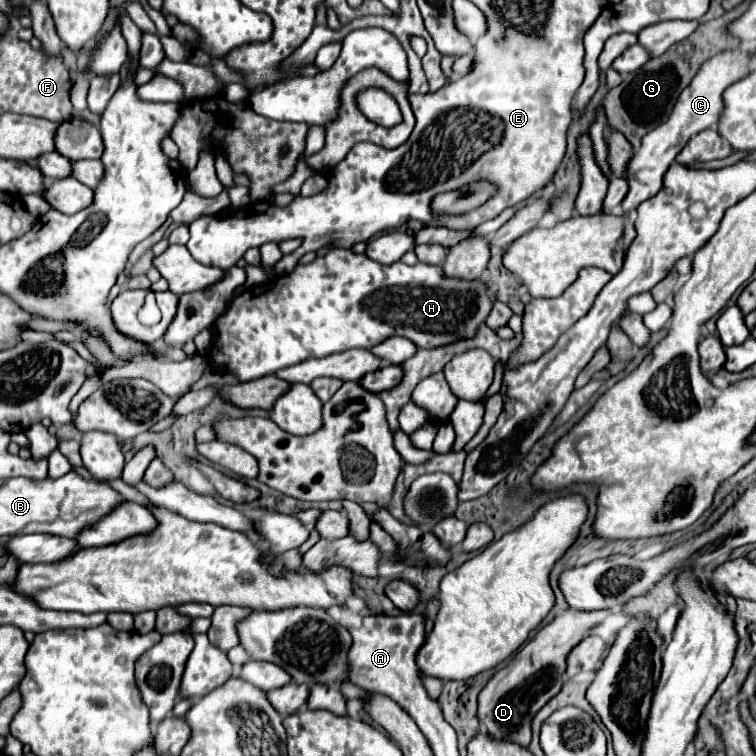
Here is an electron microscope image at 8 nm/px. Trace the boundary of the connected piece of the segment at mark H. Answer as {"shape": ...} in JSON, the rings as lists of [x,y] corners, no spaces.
{"shape":[[[333,249],[325,257],[317,257],[307,265],[297,265],[291,273],[237,295],[229,309],[213,323],[215,341],[211,359],[215,367],[225,365],[239,375],[239,381],[251,381],[301,363],[301,359],[327,357],[349,349],[371,349],[391,335],[411,339],[417,347],[443,347],[453,341],[475,337],[495,301],[495,295],[489,293],[483,279],[453,279],[447,277],[441,267],[427,263],[417,263],[413,267],[401,261],[381,265],[365,253],[359,255],[351,249]]]}

